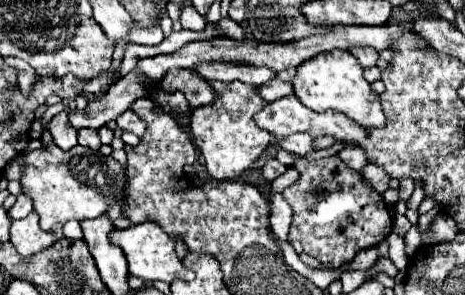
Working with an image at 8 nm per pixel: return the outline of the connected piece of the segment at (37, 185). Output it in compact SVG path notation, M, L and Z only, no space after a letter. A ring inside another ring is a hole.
M55 142L23 154L23 172L19 182L21 192L33 200L33 210L39 214L43 230L51 230L51 226L65 224L73 218L81 222L85 218L101 216L115 200L123 202L123 190L127 184L125 168L111 156L101 156L99 152L79 144L65 152Z

